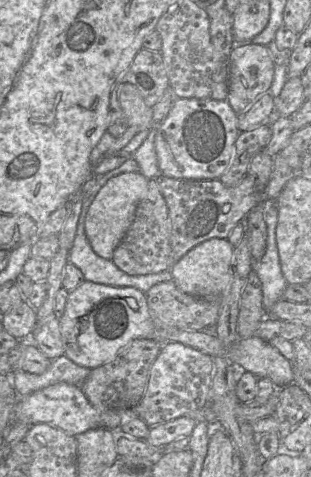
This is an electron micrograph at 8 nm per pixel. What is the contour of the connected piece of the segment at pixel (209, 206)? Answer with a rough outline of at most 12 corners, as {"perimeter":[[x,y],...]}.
{"perimeter":[[273,157],[263,191],[246,175],[155,178],[168,208],[173,264],[231,230],[294,178]]}

